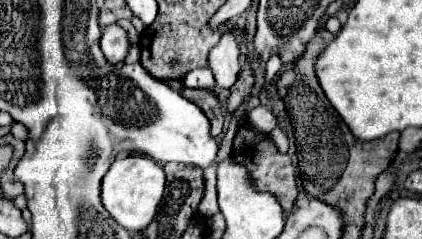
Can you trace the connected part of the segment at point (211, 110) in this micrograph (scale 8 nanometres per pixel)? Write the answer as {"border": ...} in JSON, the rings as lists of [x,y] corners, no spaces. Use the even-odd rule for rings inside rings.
{"border":[[[187,87],[181,89],[181,95],[189,101],[193,101],[199,109],[203,109],[207,119],[211,121],[211,135],[221,135],[223,113],[221,113],[221,103],[219,103],[217,95],[209,89],[187,89]]]}

